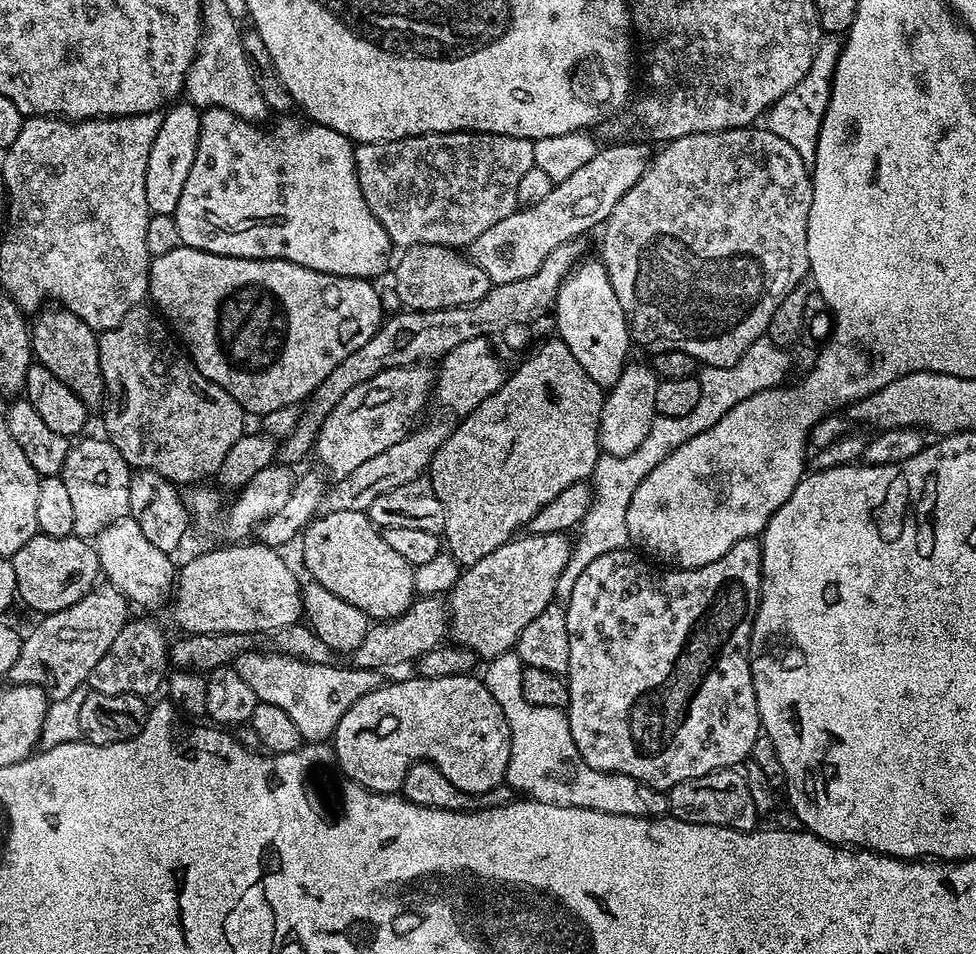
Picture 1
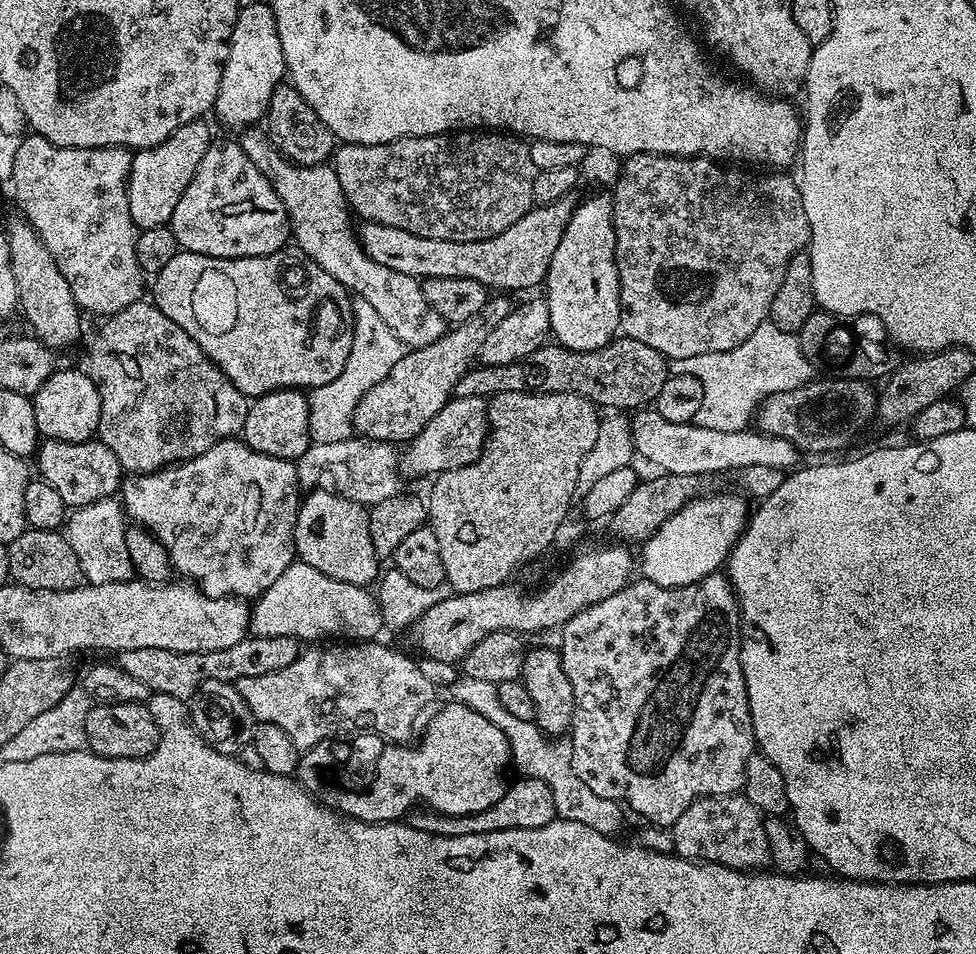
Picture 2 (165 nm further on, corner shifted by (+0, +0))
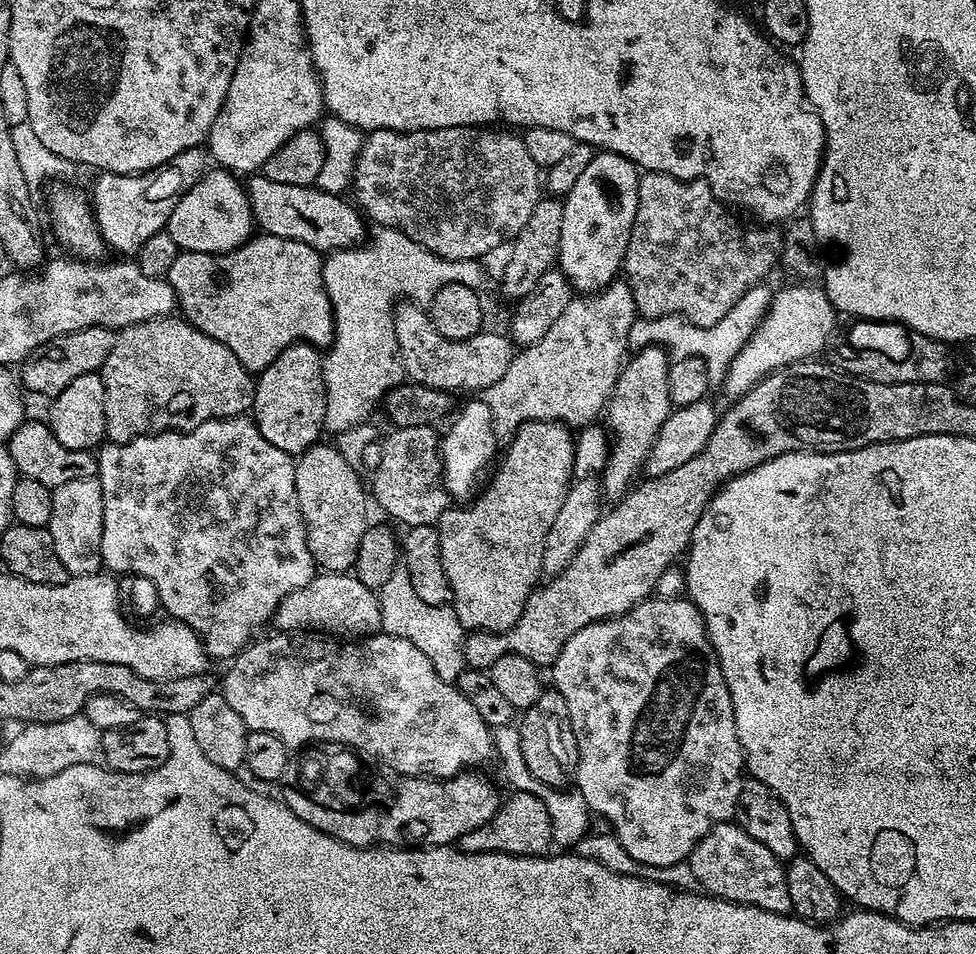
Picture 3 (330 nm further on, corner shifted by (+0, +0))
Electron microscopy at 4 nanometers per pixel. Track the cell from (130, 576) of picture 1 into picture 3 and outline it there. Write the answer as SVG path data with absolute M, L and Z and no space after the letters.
M77 474L74 482L54 489L54 510L50 514L47 530L54 538L54 550L69 577L94 576L101 571L100 547L102 546L102 486L95 475Z

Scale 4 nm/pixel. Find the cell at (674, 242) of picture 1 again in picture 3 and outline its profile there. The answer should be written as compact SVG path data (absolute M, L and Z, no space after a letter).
M644 172L641 175L638 182L638 210L634 214L634 226L630 230L630 242L626 246L622 269L623 275L626 277L626 283L634 294L636 310L640 316L681 315L692 324L698 325L699 328L714 326L714 322L718 322L718 318L722 318L726 314L726 310L730 310L730 306L734 306L734 302L738 302L738 298L742 298L742 294L746 294L746 290L750 290L754 285L769 279L768 271L774 266L776 268L778 261L781 259L781 229L776 226L751 228L748 224L740 224L739 218L741 219L741 217L739 215L736 215L736 217L731 216L731 214L736 215L721 204L718 197L712 192L710 185L704 183L703 180L679 180L673 176L668 176L664 172Z

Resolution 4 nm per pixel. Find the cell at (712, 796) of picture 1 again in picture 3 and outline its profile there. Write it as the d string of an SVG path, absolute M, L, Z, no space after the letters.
M735 822L719 824L711 828L696 843L686 862L694 874L697 885L709 896L715 896L718 900L729 900L735 904L758 906L762 910L771 912L785 914L792 912L790 890L786 890L785 865L777 856L770 854L770 850L766 850L766 846L762 846L762 842L758 842L758 838L750 838L750 834L746 834L746 830L742 830Z

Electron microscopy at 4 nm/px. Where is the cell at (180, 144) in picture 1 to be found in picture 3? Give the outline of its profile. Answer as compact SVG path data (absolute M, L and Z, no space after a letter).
M203 147L182 150L182 154L174 154L170 162L152 168L148 172L135 172L132 176L99 173L90 187L92 212L100 227L105 245L116 252L134 254L153 234L165 231L170 214L174 214L174 206L209 171L210 157Z

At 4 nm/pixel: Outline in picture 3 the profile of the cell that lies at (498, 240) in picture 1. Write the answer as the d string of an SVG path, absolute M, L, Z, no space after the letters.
M262 174L249 175L246 187L255 227L265 236L306 242L306 246L321 254L365 243L365 217L359 207L351 199L344 200L343 195L327 193L315 186L285 186L282 182L270 182L270 178Z

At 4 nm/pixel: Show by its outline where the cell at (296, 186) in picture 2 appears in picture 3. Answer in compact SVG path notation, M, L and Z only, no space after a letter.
M416 302L397 303L392 317L394 334L400 347L403 375L422 386L434 387L451 394L476 394L498 382L512 361L514 344L507 335L499 336L496 332L481 330L477 336L471 336L468 340L451 340L438 334L427 311Z

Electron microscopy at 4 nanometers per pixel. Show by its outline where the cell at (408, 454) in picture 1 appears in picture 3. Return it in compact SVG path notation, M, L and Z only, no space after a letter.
M617 278L611 284L591 294L580 294L550 327L544 338L532 345L521 347L513 355L506 374L498 382L483 389L482 399L492 407L493 428L497 447L504 448L514 438L514 434L531 420L558 420L573 430L579 430L595 421L596 415L605 411L608 397L626 363L629 351L628 335L630 326L638 319L634 294L623 279Z

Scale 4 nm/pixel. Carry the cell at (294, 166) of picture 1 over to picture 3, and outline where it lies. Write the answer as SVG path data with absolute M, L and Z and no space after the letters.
M219 166L205 172L198 183L182 194L178 206L174 206L174 214L170 214L166 230L186 252L233 252L241 248L254 235L248 189L241 177Z

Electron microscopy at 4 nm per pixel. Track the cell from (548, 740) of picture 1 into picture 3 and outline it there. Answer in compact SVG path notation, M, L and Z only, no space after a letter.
M506 724L502 725L501 728L492 728L492 746L498 760L500 756L500 768L504 771L504 780L509 784L509 789L534 794L534 798L540 799L546 805L546 810L550 814L553 845L559 846L561 844L564 847L561 849L568 850L575 846L583 836L589 835L588 816L590 817L590 809L588 803L580 797L579 792L551 788L546 786L546 782L538 782L538 778L534 778L534 774L530 774L530 770L526 766L526 758L522 758L519 727Z

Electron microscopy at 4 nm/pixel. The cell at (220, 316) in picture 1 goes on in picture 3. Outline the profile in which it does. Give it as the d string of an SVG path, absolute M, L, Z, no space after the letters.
M256 234L233 252L181 251L180 256L174 258L174 266L170 266L166 279L174 290L183 319L202 330L202 334L222 342L248 372L259 374L286 346L307 342L324 350L336 337L336 319L326 294L323 269L321 253L306 246L306 242Z

